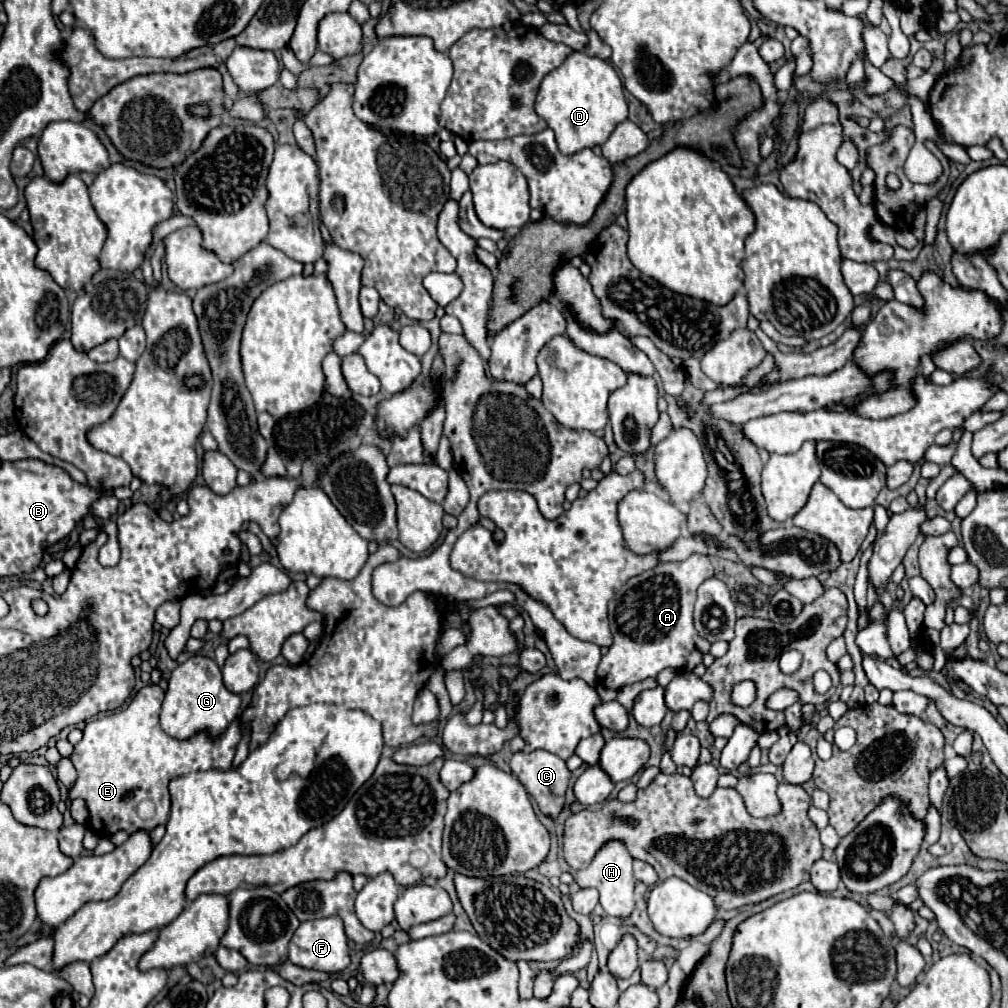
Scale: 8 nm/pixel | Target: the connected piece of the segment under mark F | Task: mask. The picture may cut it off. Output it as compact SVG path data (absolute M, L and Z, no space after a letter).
M325 917L325 919L301 923L289 943L289 961L305 969L315 969L325 973L343 971L349 965L349 949L347 949L347 937L341 919Z

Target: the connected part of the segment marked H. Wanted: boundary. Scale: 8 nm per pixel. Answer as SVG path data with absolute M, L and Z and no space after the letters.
M607 841L593 857L589 867L575 871L575 881L579 887L595 887L601 895L601 907L605 909L605 915L611 917L621 917L629 919L635 907L635 897L633 897L633 887L635 887L635 877L633 877L633 857L629 855L627 847L623 841Z

